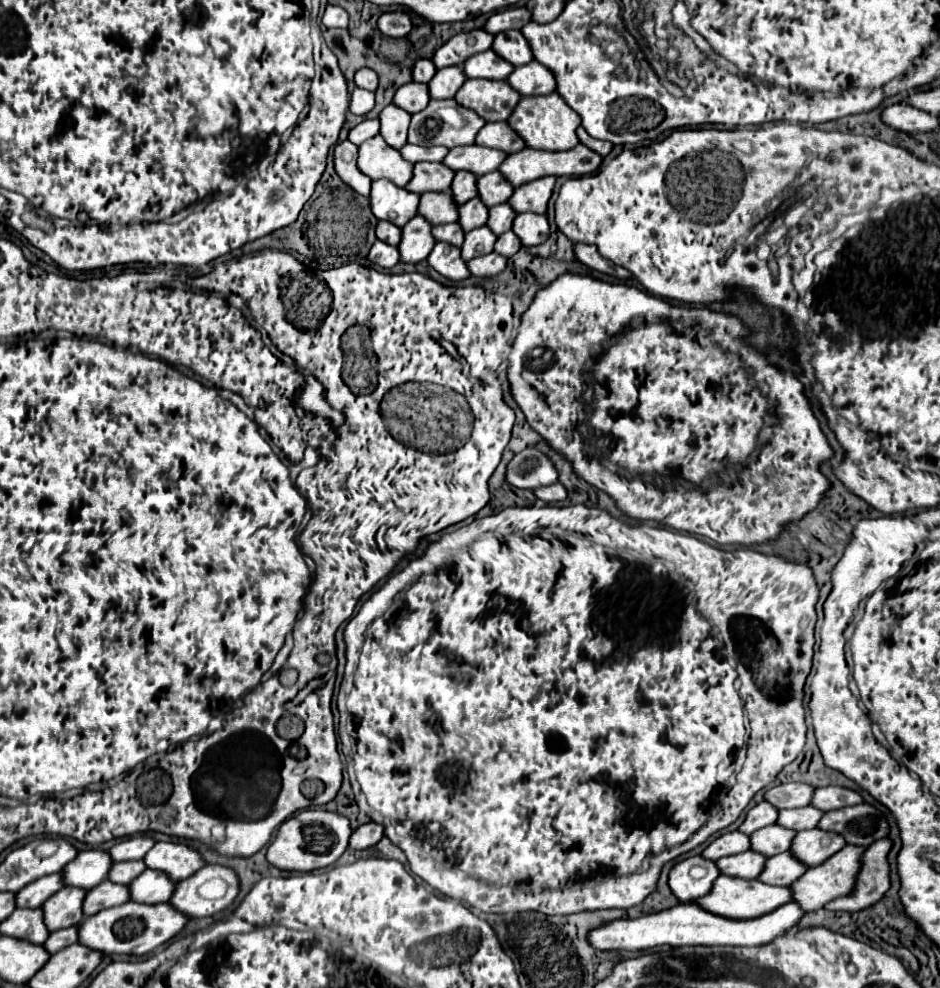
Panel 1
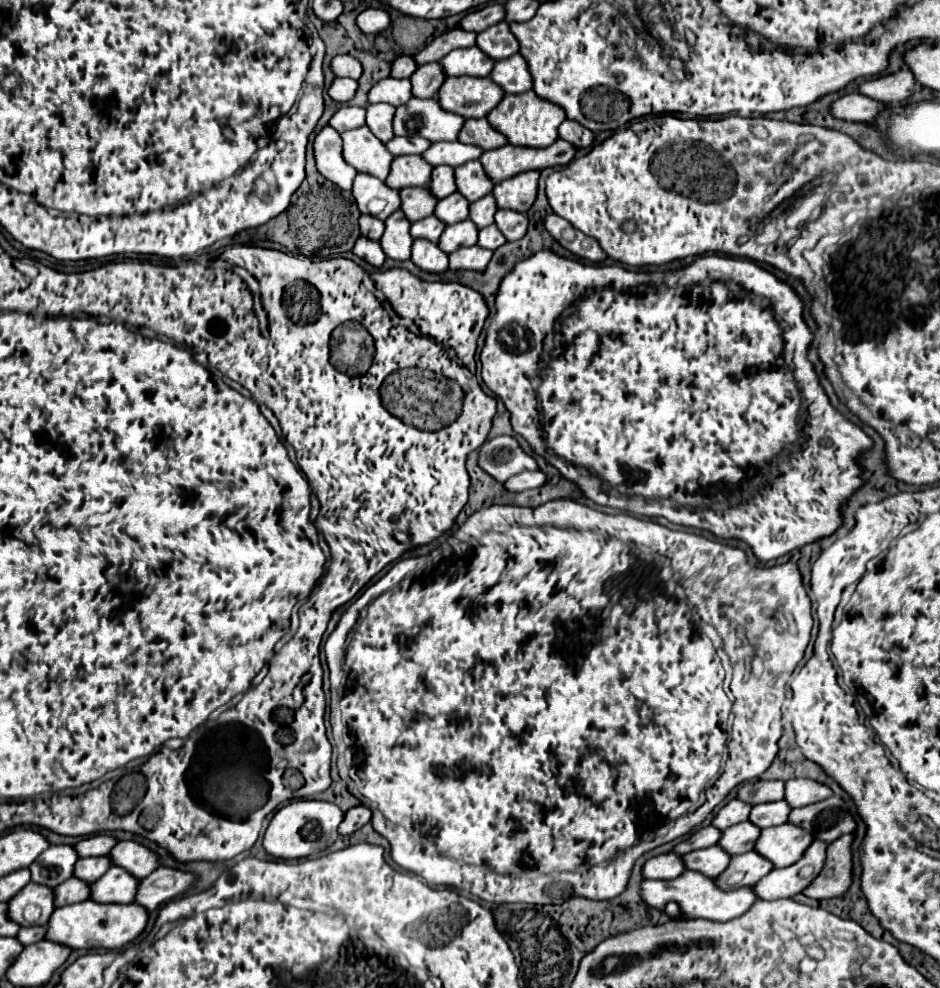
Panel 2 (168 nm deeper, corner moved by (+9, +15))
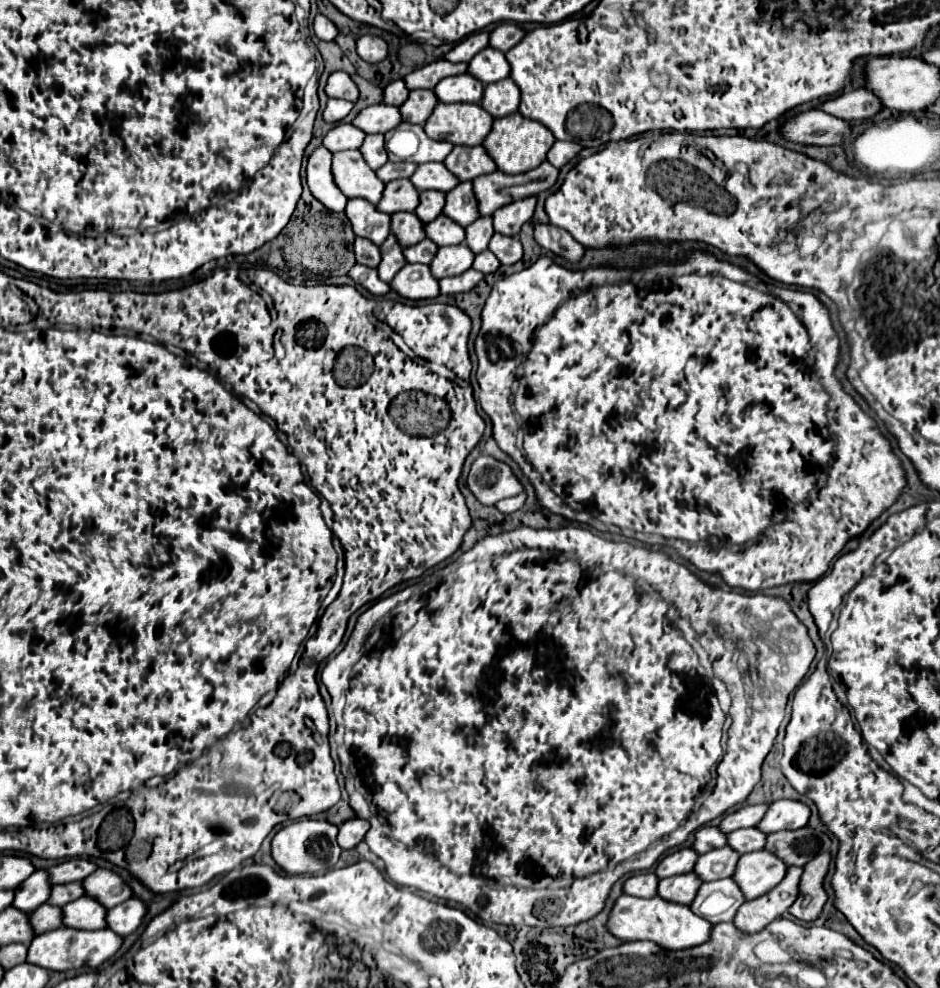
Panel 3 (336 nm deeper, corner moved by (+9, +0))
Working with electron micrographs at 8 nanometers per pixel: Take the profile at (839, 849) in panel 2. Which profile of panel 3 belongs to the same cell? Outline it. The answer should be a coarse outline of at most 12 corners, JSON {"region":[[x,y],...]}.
{"region":[[831,853],[805,865],[801,893],[789,907],[797,919],[815,921],[827,903],[823,879]]}

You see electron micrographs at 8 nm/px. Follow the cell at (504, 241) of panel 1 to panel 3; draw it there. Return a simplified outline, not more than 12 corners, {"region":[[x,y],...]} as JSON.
{"region":[[489,249],[475,255],[477,271],[489,275],[501,263]]}

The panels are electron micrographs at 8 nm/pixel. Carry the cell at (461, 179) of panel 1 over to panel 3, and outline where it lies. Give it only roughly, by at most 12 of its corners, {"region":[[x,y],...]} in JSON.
{"region":[[421,191],[415,213],[429,223],[443,213],[443,191]]}

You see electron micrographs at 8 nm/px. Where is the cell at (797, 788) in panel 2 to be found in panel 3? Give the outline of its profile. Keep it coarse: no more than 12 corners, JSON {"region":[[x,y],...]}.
{"region":[[793,799],[769,805],[757,825],[765,833],[805,827],[809,805]]}

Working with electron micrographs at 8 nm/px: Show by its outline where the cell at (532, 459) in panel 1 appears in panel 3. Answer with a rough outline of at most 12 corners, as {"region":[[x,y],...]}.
{"region":[[473,461],[467,485],[483,505],[523,491],[511,465]]}

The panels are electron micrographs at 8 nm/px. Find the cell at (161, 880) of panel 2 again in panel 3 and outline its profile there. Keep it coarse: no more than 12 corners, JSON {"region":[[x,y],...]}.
{"region":[[131,897],[107,913],[107,927],[123,937],[143,923],[147,905]]}

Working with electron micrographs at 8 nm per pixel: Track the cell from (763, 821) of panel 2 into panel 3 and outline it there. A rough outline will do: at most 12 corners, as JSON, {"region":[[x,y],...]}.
{"region":[[745,827],[729,833],[727,845],[743,853],[763,849],[767,833]]}

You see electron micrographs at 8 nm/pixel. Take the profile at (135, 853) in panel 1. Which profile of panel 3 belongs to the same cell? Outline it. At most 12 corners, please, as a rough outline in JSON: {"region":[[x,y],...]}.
{"region":[[69,859],[49,867],[51,883],[83,881],[97,865]]}

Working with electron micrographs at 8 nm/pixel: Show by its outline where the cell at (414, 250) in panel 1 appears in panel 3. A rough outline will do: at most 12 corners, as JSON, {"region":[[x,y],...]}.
{"region":[[391,233],[381,245],[379,277],[391,283],[405,265],[403,247]]}

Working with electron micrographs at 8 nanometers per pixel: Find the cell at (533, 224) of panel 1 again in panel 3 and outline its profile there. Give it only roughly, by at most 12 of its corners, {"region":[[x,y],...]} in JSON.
{"region":[[495,233],[489,249],[503,265],[523,257],[519,237]]}

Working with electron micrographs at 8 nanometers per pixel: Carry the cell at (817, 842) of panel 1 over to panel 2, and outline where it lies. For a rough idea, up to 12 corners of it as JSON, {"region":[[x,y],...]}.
{"region":[[793,824],[761,830],[755,852],[773,868],[795,864],[813,836]]}

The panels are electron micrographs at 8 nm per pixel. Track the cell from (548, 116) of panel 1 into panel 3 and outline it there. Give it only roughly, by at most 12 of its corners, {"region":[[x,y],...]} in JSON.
{"region":[[517,111],[493,121],[483,147],[499,171],[539,167],[555,143]]}

